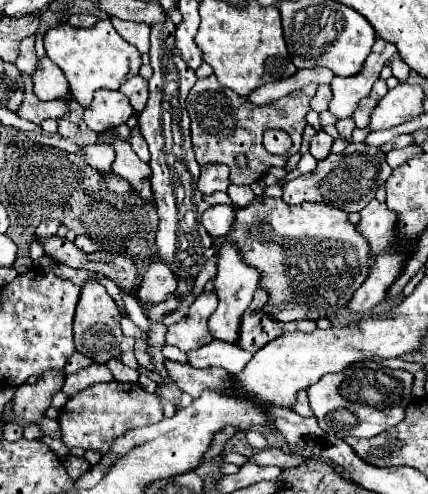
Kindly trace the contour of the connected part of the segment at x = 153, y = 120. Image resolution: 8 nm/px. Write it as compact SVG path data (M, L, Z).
M166 19L166 23L158 23L152 27L150 33L150 65L154 69L150 83L150 99L146 109L140 113L140 127L142 135L150 147L150 169L152 169L152 189L154 189L154 207L160 217L158 233L156 233L156 247L160 261L170 265L170 271L176 279L196 279L202 271L204 263L214 255L216 245L214 239L206 233L200 223L200 215L214 203L228 203L232 205L228 193L214 193L210 197L202 197L196 181L200 175L200 167L194 159L192 143L190 143L190 117L184 109L184 101L192 85L198 81L196 73L174 53L162 57L162 45L174 43L174 29L176 25Z

